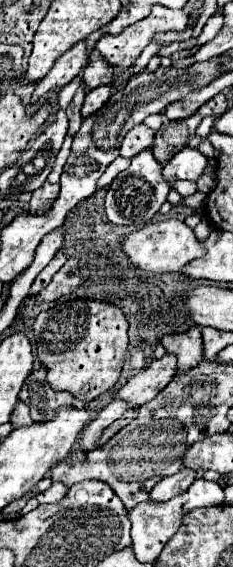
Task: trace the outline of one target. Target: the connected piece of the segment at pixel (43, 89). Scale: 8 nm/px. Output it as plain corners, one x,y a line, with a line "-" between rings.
81,41
79,45
75,45
67,53
63,53
63,57
59,57
55,61
51,71
43,77
43,81
39,81
35,85
31,105
35,105
49,91
67,85
79,71
83,71
85,63
87,63
87,49
85,49
85,41

